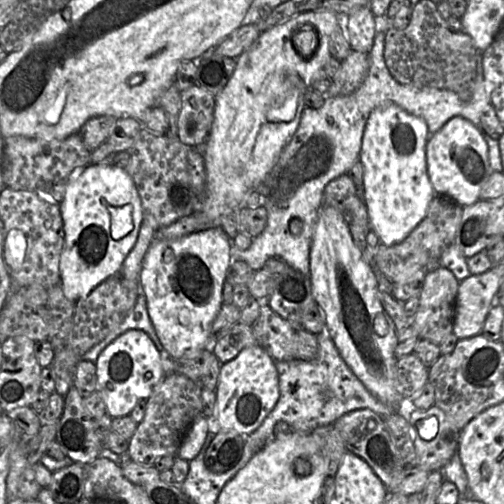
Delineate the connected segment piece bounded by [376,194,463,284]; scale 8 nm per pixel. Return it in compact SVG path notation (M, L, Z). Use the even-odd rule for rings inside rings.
M436 194L427 213L417 227L400 243L388 246L380 244L376 262L381 273L392 283L405 283L416 271L432 259L439 259L442 252L455 241L463 207L448 197Z

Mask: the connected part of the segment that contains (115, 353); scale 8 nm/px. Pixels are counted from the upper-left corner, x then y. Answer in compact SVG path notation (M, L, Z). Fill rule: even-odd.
M131 329L118 336L99 355L96 364L97 389L102 392L106 414L111 418L130 415L141 399L148 399L165 376L160 352L147 333Z

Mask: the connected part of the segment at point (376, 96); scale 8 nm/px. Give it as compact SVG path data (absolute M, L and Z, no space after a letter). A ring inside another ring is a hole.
M386 32L376 33L373 47L369 53L368 74L357 90L346 96L326 97L323 106L320 108L306 107L304 109L297 131L284 147L278 161L262 182L269 189L269 195L265 198L264 205L268 215L267 225L260 235L253 238L250 247L246 250L238 249L233 244L232 238L229 238L232 260L244 261L254 271L257 271L264 267L269 258L280 256L290 267L302 274L310 274L310 248L319 210L323 204L325 186L340 175L347 173L359 159L364 129L370 114L376 108L397 105L405 111L422 118L428 126L430 135L439 131L451 118L456 116L469 120L481 130L480 118L484 108L491 104L493 89L493 84L484 77L483 51L477 50L476 52L477 75L473 98L469 102L464 102L451 90L405 85L397 82L386 66L384 57L385 36ZM293 218L297 218L302 222L302 230L298 235L292 234L289 230L289 223Z

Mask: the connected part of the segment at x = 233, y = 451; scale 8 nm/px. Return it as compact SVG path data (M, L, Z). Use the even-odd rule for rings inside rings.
M220 429L210 442L205 455L206 468L214 473L224 473L241 459L245 437L231 429Z

